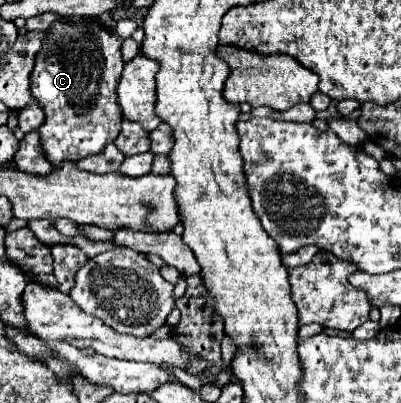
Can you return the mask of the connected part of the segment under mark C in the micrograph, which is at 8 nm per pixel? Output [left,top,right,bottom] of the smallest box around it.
[31,19,123,167]

